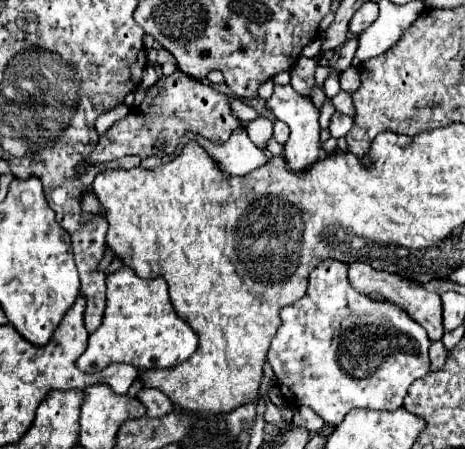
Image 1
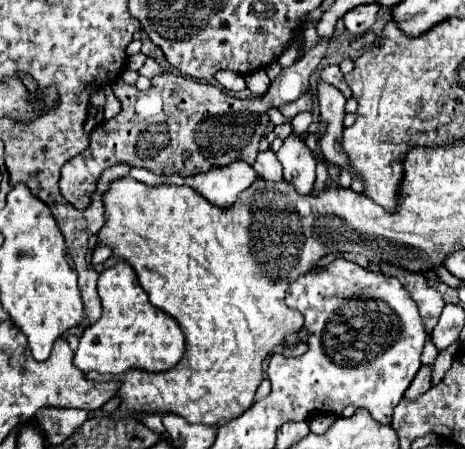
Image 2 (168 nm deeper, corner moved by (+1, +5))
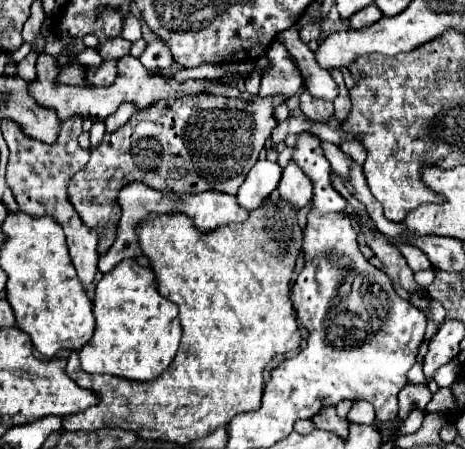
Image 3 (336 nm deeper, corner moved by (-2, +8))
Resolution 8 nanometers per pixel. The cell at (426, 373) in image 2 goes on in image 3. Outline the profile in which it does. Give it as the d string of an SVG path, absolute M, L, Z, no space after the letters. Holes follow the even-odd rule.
M407 384L403 392L399 392L399 420L403 422L413 410L425 410L431 400L431 392L427 384Z

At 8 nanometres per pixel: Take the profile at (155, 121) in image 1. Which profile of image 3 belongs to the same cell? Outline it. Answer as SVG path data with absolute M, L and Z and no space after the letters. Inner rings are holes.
M203 94L203 96L183 96L179 100L159 100L159 104L153 104L151 108L145 108L143 112L135 112L129 122L119 128L113 134L105 134L103 142L91 152L89 162L83 170L79 170L71 184L67 186L69 200L79 212L81 220L93 228L99 234L99 256L107 254L111 244L117 236L117 224L121 218L121 206L117 202L117 194L123 186L131 182L143 182L153 190L169 192L177 198L183 194L197 194L197 192L223 192L223 194L237 194L239 186L245 182L249 170L259 160L259 152L265 148L265 142L275 128L273 108L281 104L281 96L271 98L225 98L215 94ZM239 176L239 186L229 186L227 180Z

